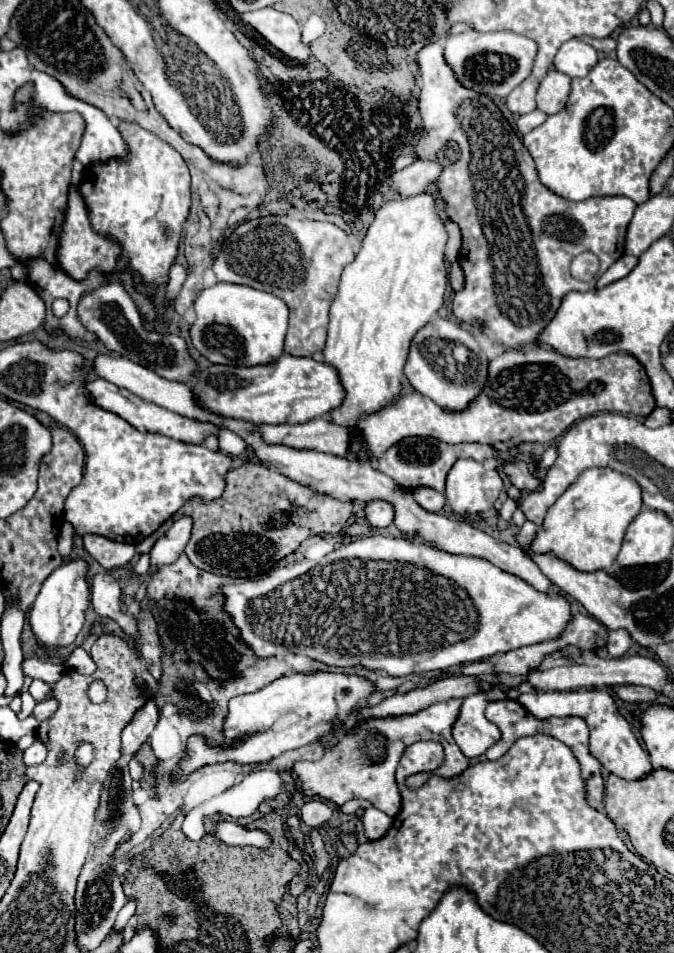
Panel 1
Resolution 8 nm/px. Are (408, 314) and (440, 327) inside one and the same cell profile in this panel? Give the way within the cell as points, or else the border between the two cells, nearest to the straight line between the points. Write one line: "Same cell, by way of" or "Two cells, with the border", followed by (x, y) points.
Two cells, with the border (405, 380), (405, 364), (409, 359), (413, 338), (423, 326), (426, 326), (434, 317), (439, 315)

